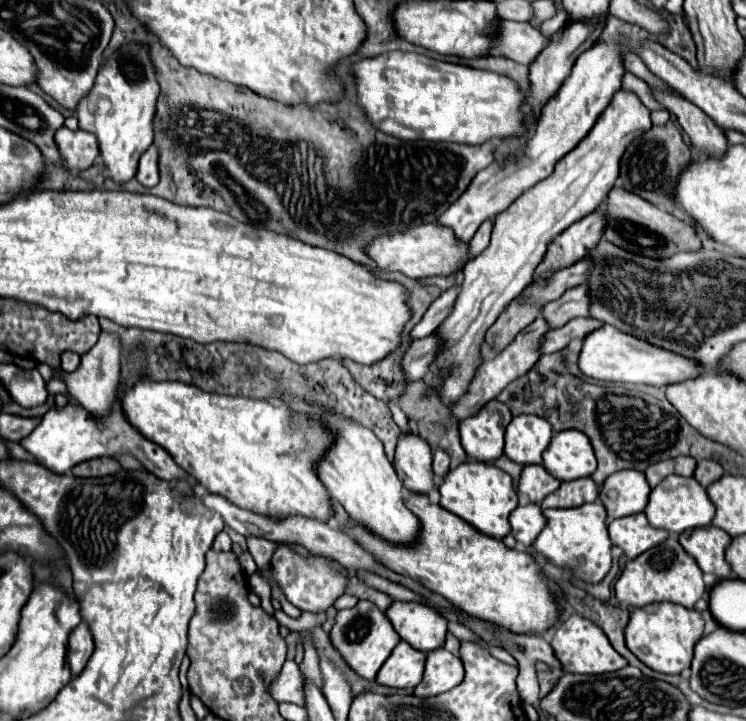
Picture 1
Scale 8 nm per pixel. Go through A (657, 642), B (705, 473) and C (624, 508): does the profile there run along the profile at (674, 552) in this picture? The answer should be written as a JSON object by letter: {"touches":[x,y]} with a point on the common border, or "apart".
{"A":{"touches":[665,601]},"B":"apart","C":"apart"}

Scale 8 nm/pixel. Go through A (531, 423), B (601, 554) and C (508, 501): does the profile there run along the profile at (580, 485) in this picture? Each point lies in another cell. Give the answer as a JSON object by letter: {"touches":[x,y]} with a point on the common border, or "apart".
{"A":"apart","B":{"touches":[569,507]},"C":"apart"}

